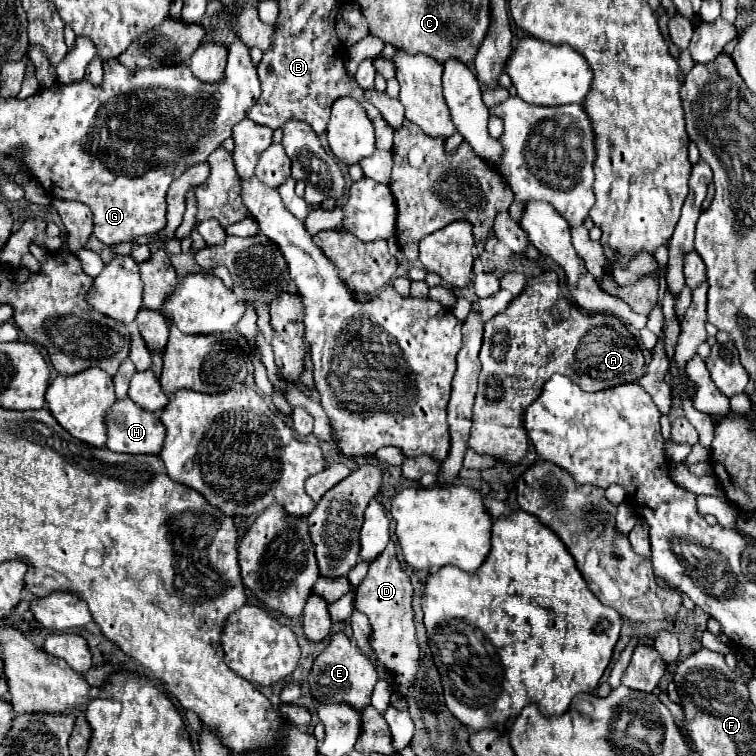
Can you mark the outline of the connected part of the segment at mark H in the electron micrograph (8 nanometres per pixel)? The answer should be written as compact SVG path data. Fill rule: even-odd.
M117 399L109 413L105 447L115 453L157 455L165 439L165 427L151 411L141 409L131 399Z

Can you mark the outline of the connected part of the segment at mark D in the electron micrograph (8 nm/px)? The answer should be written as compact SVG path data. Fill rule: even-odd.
M389 543L381 557L377 557L369 565L367 577L361 581L361 585L355 589L355 607L369 617L371 625L371 649L381 665L391 673L391 681L395 685L395 691L405 697L409 687L415 687L417 671L419 671L419 643L415 637L415 625L413 625L413 585L405 571L401 569L401 563L395 555L395 545Z

